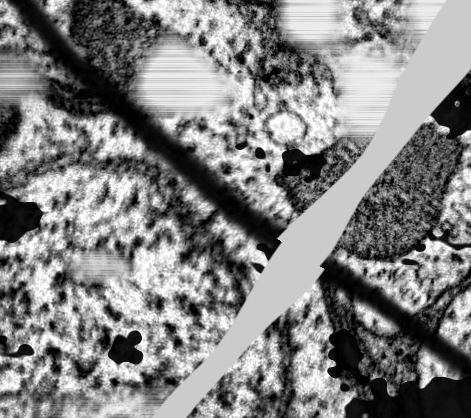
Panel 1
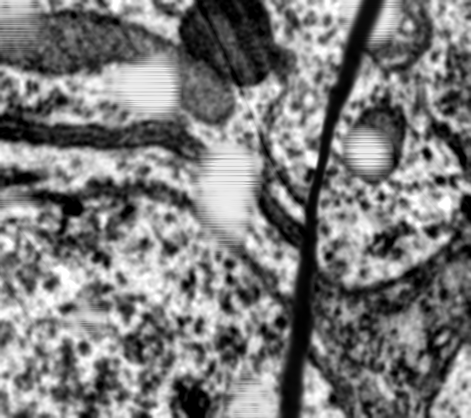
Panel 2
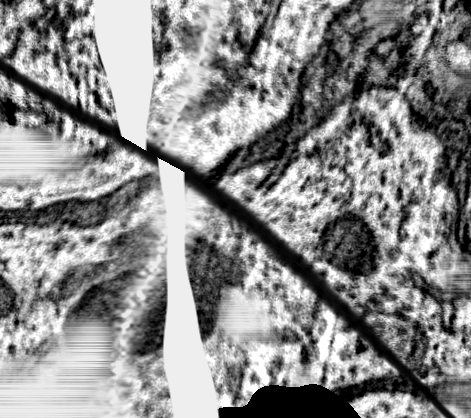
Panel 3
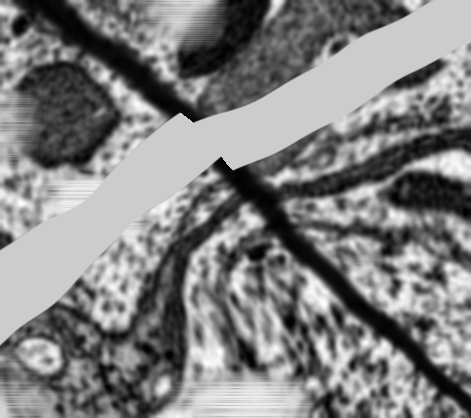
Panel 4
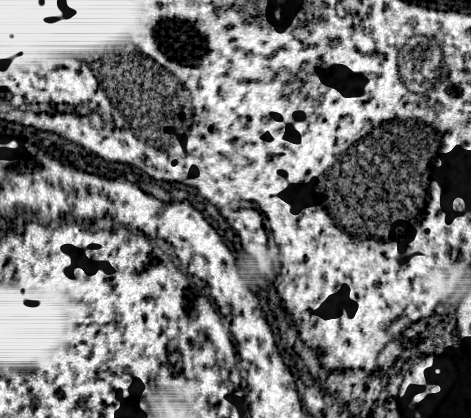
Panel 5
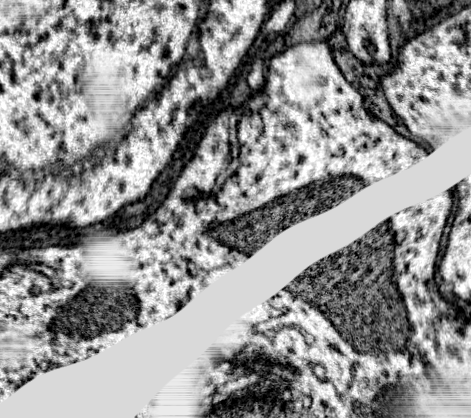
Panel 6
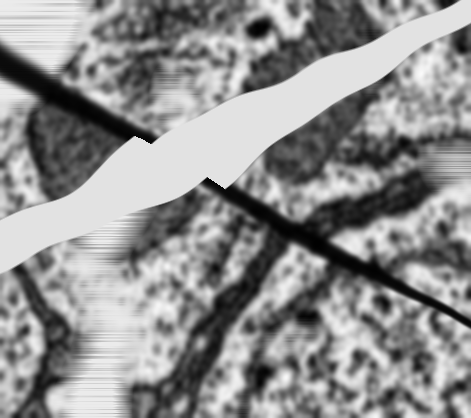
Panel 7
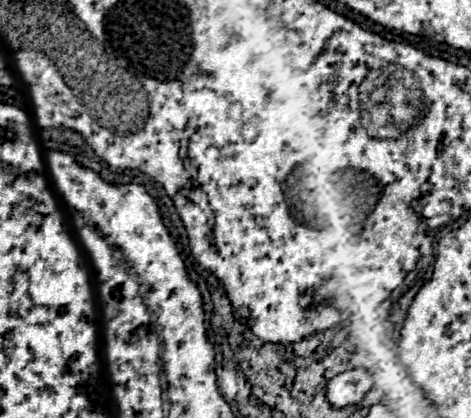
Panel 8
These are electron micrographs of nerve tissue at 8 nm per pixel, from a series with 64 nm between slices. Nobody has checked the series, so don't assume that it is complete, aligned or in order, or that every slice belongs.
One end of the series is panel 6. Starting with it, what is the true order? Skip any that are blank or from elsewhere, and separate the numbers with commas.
6, 1, 7, 5, 4, 8, 2, 3

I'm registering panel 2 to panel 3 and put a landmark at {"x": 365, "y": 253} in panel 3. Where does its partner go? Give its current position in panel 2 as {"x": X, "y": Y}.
{"x": 387, "y": 133}

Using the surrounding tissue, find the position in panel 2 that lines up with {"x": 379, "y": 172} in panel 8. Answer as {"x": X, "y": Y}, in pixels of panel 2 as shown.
{"x": 401, "y": 104}

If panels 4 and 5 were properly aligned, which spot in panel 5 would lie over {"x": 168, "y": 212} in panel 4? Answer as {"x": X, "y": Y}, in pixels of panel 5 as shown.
{"x": 299, "y": 236}

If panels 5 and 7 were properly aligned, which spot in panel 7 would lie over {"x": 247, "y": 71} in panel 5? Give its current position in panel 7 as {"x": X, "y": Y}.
{"x": 201, "y": 61}

